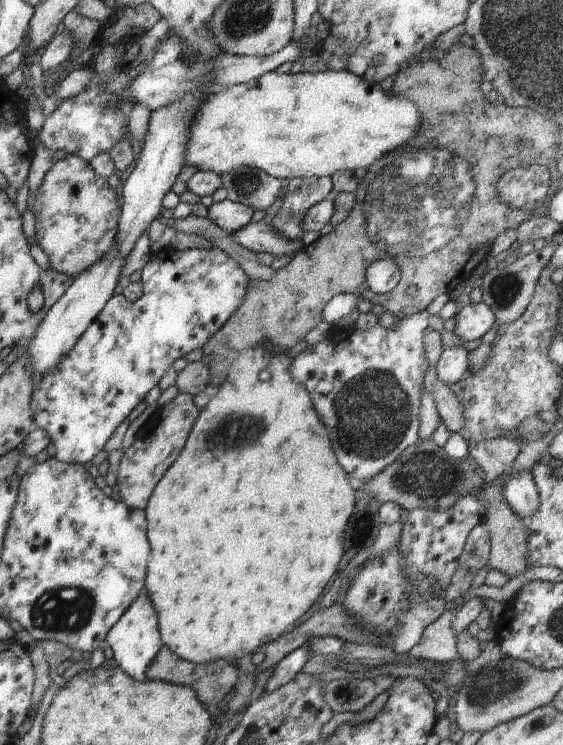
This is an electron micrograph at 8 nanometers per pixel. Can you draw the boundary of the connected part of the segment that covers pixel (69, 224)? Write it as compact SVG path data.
M67 154L53 164L30 209L36 218L35 242L48 255L50 268L74 278L111 251L121 215L119 199L107 179L97 175L83 158Z

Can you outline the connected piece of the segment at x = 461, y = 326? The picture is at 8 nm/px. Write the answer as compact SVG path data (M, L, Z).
M484 302L470 303L455 315L455 333L465 341L480 340L496 322L495 314Z

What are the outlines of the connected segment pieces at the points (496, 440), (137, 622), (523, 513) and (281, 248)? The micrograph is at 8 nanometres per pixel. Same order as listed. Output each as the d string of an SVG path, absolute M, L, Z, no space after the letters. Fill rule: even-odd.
M494 437L479 443L472 443L469 457L484 470L486 484L500 476L504 476L521 451L520 442L512 437Z
M143 590L136 600L129 605L126 612L116 621L116 624L108 632L106 645L113 650L113 658L119 663L120 668L132 678L142 680L146 669L150 666L157 652L163 647L161 634L158 628L156 609L152 601Z
M527 470L511 473L503 495L510 508L524 520L529 520L541 503L534 477Z
M264 220L246 225L232 234L232 239L254 254L268 252L268 254L274 254L275 257L293 257L304 248L302 240L288 240Z

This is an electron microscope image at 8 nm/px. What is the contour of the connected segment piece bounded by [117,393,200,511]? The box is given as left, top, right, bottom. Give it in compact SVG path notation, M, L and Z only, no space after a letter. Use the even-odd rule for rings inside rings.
M179 393L166 406L158 406L150 420L139 428L134 442L125 450L117 472L121 500L130 508L145 510L154 487L180 456L199 414L193 396Z

